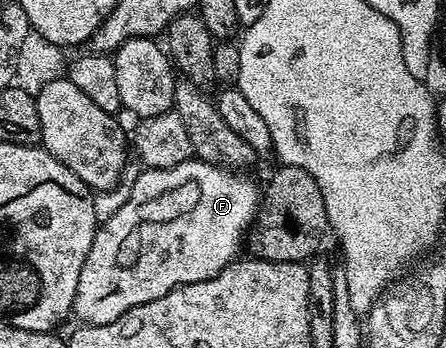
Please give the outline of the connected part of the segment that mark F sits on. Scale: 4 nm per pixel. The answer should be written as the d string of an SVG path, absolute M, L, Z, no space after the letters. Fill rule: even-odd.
M196 157L174 168L142 170L119 213L98 226L79 273L72 314L77 314L85 325L107 325L132 307L155 301L185 283L215 277L238 258L237 250L242 250L243 238L258 215L257 187L245 173L216 167Z

